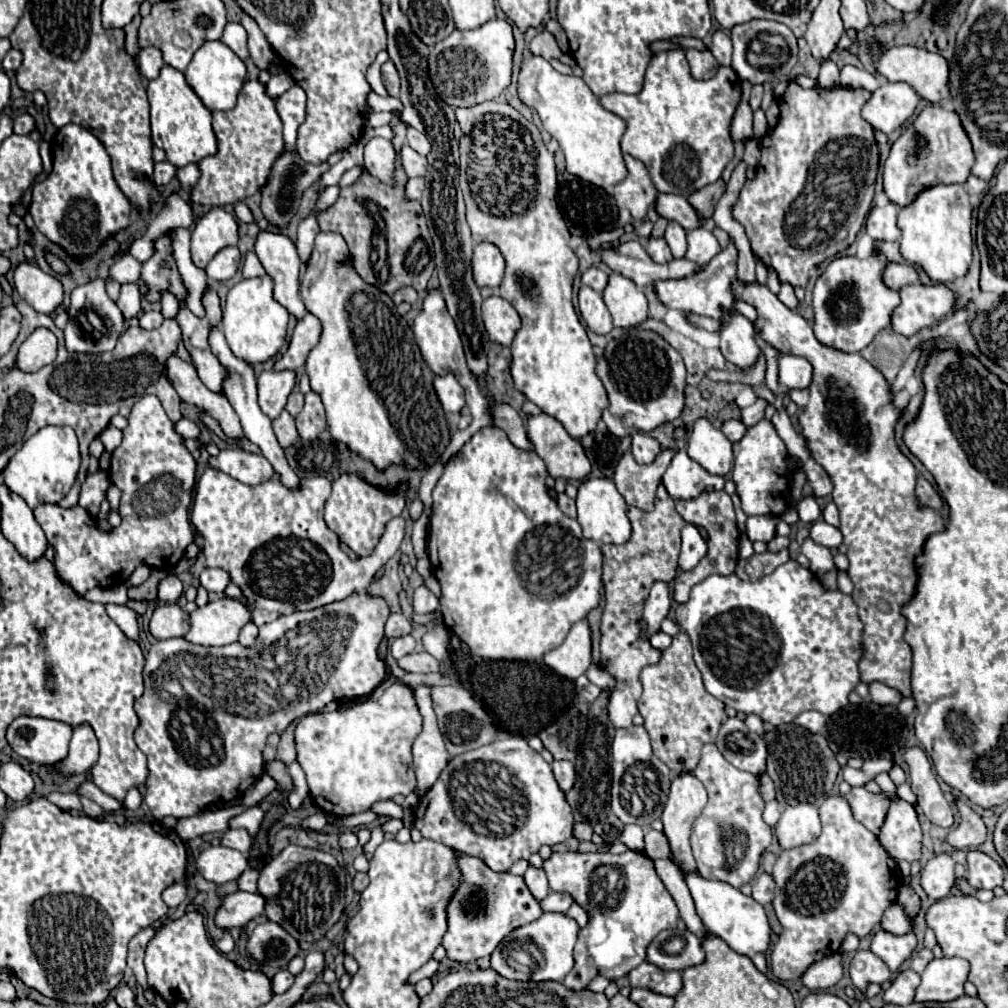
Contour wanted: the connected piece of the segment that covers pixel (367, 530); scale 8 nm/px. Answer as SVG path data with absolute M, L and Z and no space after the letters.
M343 473L339 479L333 481L331 497L325 503L325 523L357 557L371 555L381 535L385 533L385 523L389 523L389 519L399 517L405 509L407 491L407 483L401 483L395 489L385 489L367 483L359 473Z

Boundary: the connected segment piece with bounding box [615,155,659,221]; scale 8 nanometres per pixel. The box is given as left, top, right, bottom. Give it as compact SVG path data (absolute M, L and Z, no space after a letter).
M625 155L625 163L629 175L619 185L615 185L615 201L617 207L627 207L635 221L643 221L647 217L649 205L657 199L659 191L653 187L651 175L641 161Z

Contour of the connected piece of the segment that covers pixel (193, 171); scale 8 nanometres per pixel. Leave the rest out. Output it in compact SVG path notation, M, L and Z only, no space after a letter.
M195 163L185 165L185 167L181 167L181 169L177 171L177 177L179 177L179 181L181 181L183 189L185 189L185 191L189 191L189 189L197 183L197 179L199 179L199 169L197 169L197 165L195 165Z

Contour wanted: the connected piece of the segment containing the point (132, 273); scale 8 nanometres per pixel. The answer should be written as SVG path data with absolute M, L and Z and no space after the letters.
M126 253L118 262L110 267L110 274L124 274L124 278L132 279L132 282L136 282L140 279L141 263L129 253Z

